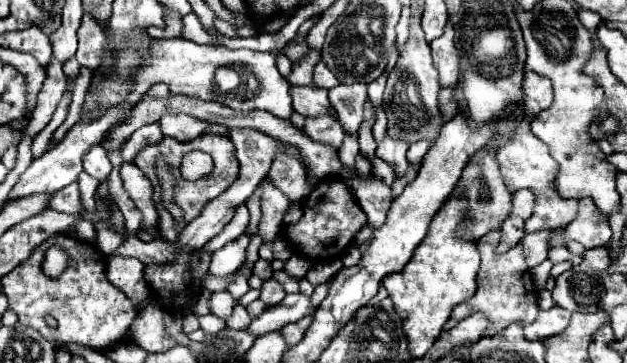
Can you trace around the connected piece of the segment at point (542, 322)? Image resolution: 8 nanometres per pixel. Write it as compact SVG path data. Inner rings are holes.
M553 306L551 310L541 310L535 322L525 326L523 332L527 340L543 340L547 336L563 332L563 328L567 328L569 324L569 318L571 318L571 312L567 312L565 308Z

